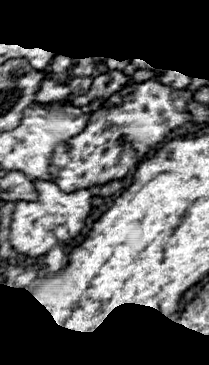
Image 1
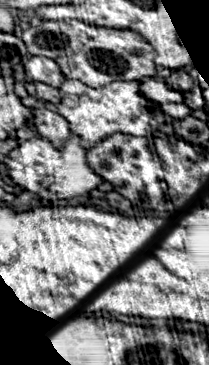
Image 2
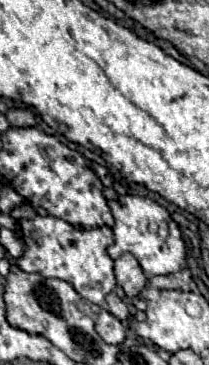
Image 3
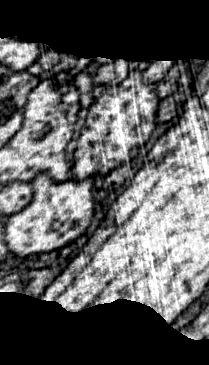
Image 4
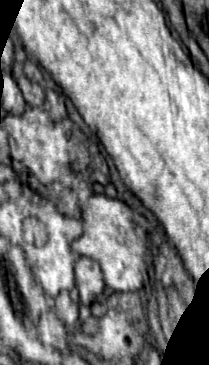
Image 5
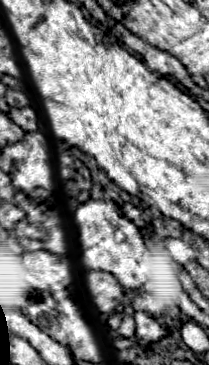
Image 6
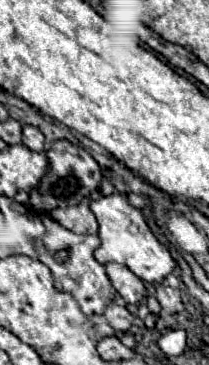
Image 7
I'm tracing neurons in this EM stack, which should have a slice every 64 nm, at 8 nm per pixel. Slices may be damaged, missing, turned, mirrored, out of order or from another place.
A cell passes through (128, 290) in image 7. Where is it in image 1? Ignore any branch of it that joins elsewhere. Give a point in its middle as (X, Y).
(18, 186)

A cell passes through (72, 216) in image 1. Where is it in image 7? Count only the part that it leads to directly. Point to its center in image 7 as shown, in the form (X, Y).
(126, 239)

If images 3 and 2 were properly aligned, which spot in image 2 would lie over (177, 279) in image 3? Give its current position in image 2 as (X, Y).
(7, 143)

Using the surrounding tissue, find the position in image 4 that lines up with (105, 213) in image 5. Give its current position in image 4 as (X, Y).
(78, 193)

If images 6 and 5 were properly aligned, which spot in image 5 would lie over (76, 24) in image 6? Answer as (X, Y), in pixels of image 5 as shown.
(154, 26)

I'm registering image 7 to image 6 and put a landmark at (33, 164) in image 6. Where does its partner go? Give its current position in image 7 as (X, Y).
(15, 172)

